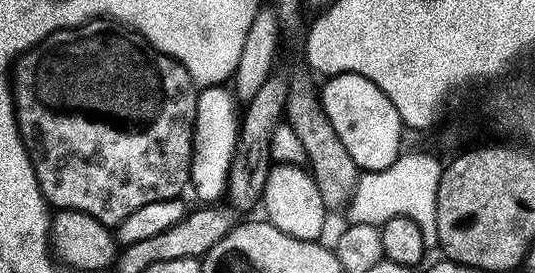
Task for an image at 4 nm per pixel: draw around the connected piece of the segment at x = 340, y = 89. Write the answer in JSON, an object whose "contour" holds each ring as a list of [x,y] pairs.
{"contour":[[[338,73],[326,81],[329,82],[319,89],[321,106],[331,127],[335,127],[335,135],[347,147],[347,155],[355,159],[358,170],[379,172],[391,167],[403,153],[401,116],[391,99],[371,79],[358,73]]]}

